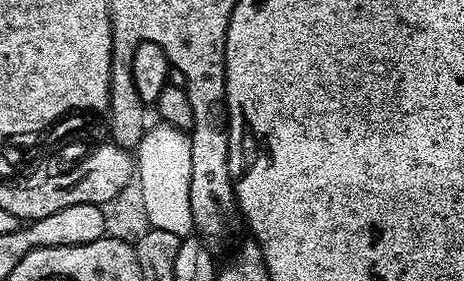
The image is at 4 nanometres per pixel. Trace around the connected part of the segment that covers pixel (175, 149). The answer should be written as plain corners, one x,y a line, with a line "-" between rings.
158,121
144,131
141,141
135,147
135,178
143,188
143,208
147,208
147,220
154,230
175,232
180,238
190,237
194,233
191,216
191,176
195,173
195,142
186,131

